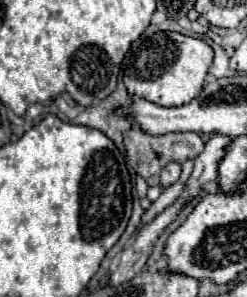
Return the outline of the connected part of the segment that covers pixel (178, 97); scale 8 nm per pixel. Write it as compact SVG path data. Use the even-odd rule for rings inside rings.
M159 31L139 41L127 55L123 83L131 97L147 99L163 107L191 103L205 85L205 75L213 63L213 49L199 37Z

